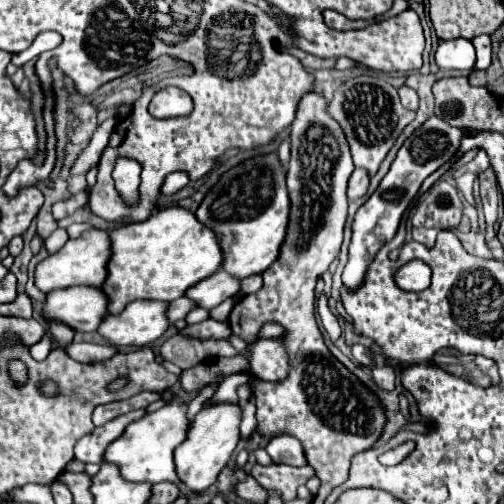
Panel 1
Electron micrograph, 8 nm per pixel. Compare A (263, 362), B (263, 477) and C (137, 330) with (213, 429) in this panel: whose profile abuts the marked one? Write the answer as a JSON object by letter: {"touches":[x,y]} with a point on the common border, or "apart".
{"A":"apart","B":"apart","C":"apart"}

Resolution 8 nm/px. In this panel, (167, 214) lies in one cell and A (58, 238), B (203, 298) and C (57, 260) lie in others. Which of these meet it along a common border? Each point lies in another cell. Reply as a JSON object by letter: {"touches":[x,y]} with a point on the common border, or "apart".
{"A":"apart","B":{"touches":[201,280]},"C":{"touches":[107,260]}}

